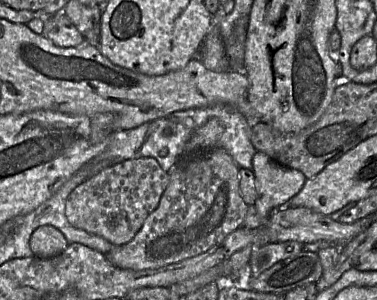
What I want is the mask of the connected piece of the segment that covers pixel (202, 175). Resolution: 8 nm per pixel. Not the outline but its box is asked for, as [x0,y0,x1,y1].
[105,147,248,269]

